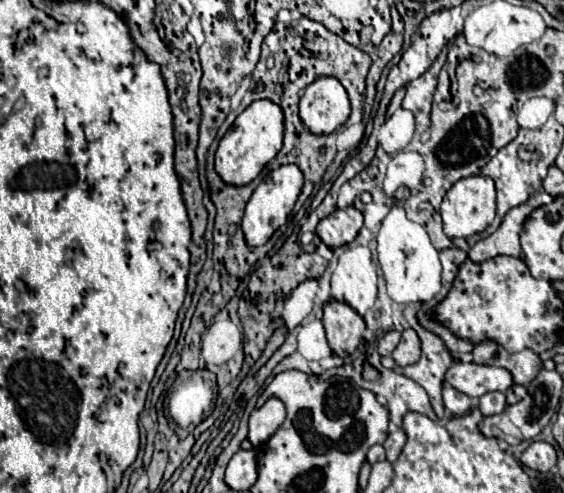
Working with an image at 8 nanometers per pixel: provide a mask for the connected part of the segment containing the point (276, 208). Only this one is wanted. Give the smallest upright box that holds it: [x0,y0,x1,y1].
[241,164,303,246]

